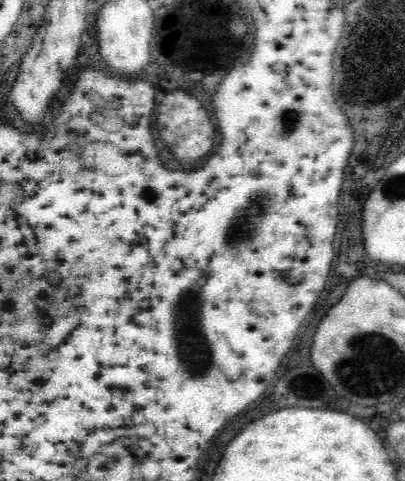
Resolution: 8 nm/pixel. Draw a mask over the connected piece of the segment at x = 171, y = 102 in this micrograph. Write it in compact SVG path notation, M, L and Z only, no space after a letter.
M172 91L164 97L162 105L158 107L157 119L154 125L158 125L158 129L162 131L162 137L168 143L176 145L176 157L182 163L190 163L196 161L200 157L204 157L212 147L214 147L214 135L216 135L216 125L210 119L210 113L206 109L206 105L202 105L200 99L196 99L194 95L186 93L186 91Z

